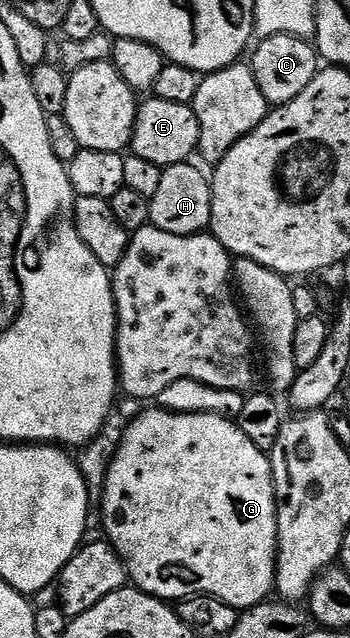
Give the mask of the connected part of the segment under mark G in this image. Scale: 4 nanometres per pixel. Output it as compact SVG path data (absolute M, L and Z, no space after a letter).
M157 406L147 408L150 408L147 412L142 412L129 421L123 440L120 441L114 460L107 471L100 503L102 509L100 528L105 539L122 559L129 583L139 588L141 592L147 592L148 595L157 596L159 600L167 602L177 602L185 600L188 596L201 594L216 598L239 610L255 608L269 597L266 596L269 592L275 591L274 579L278 576L278 499L269 455L261 452L256 442L252 442L252 438L248 438L248 434L244 434L244 430L240 430L235 421L223 416L166 412Z

